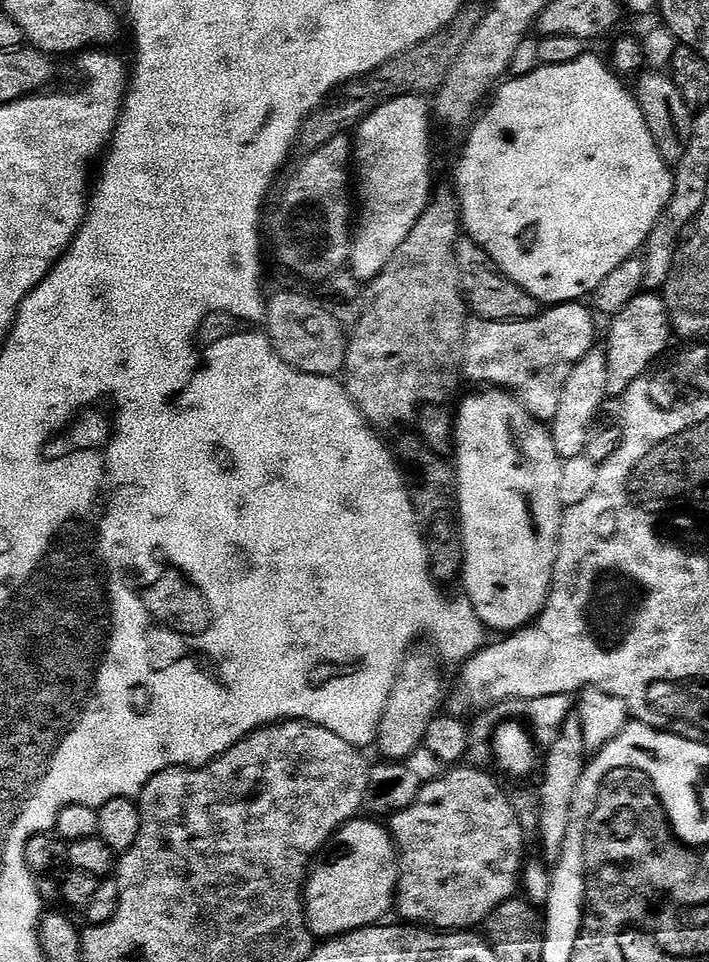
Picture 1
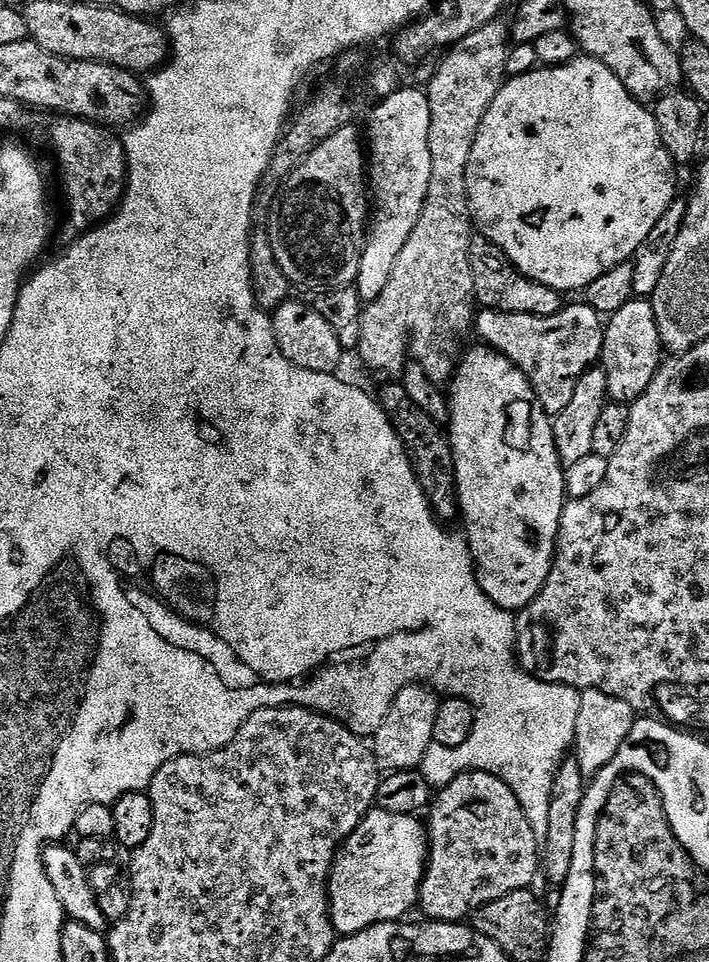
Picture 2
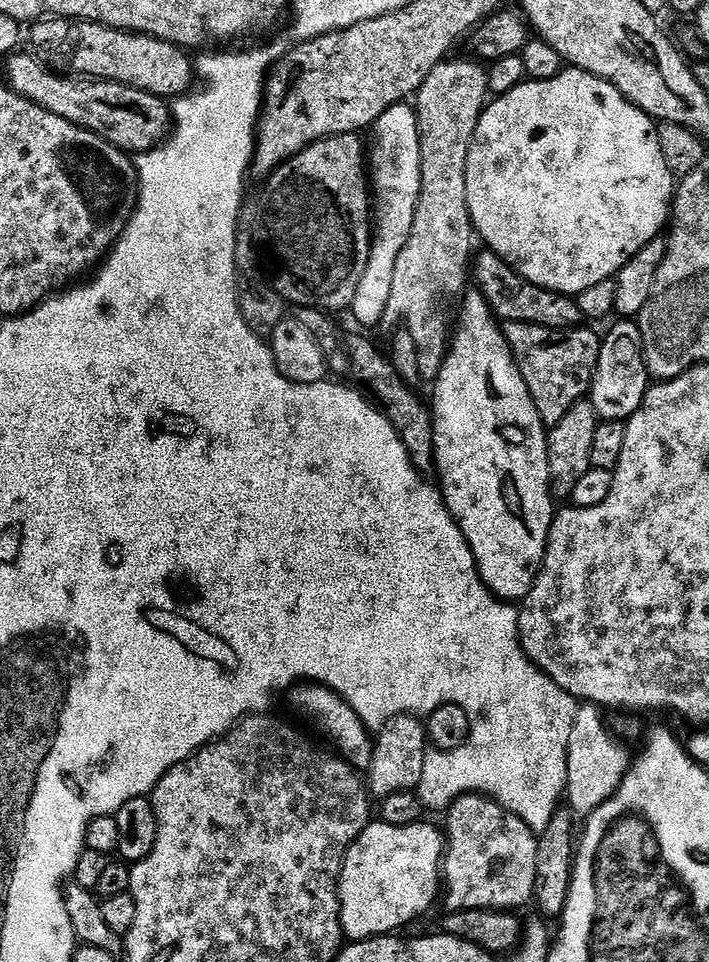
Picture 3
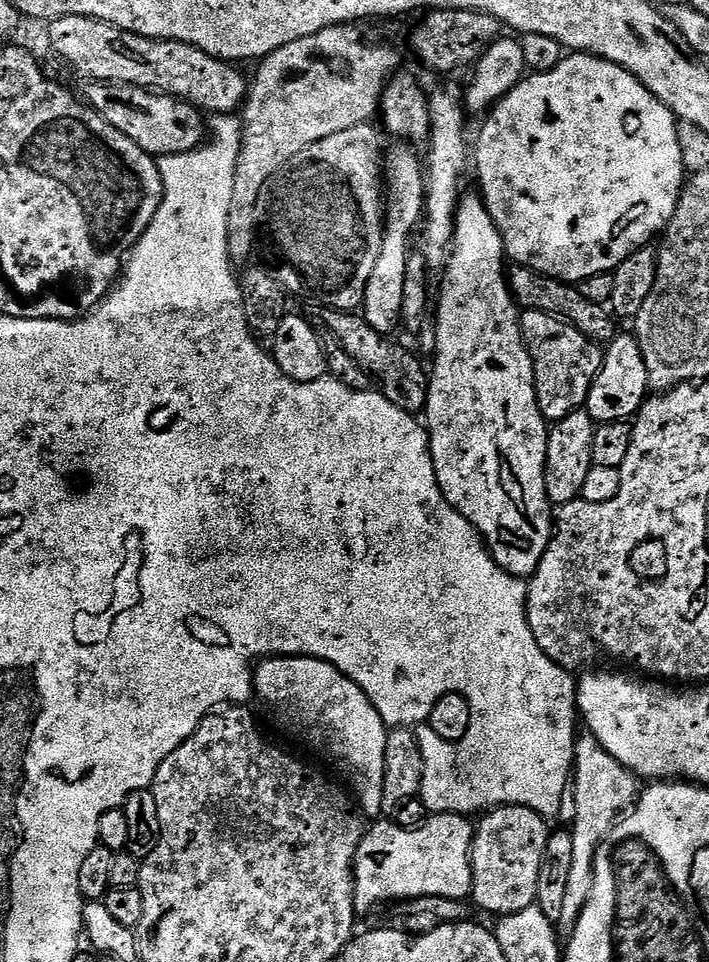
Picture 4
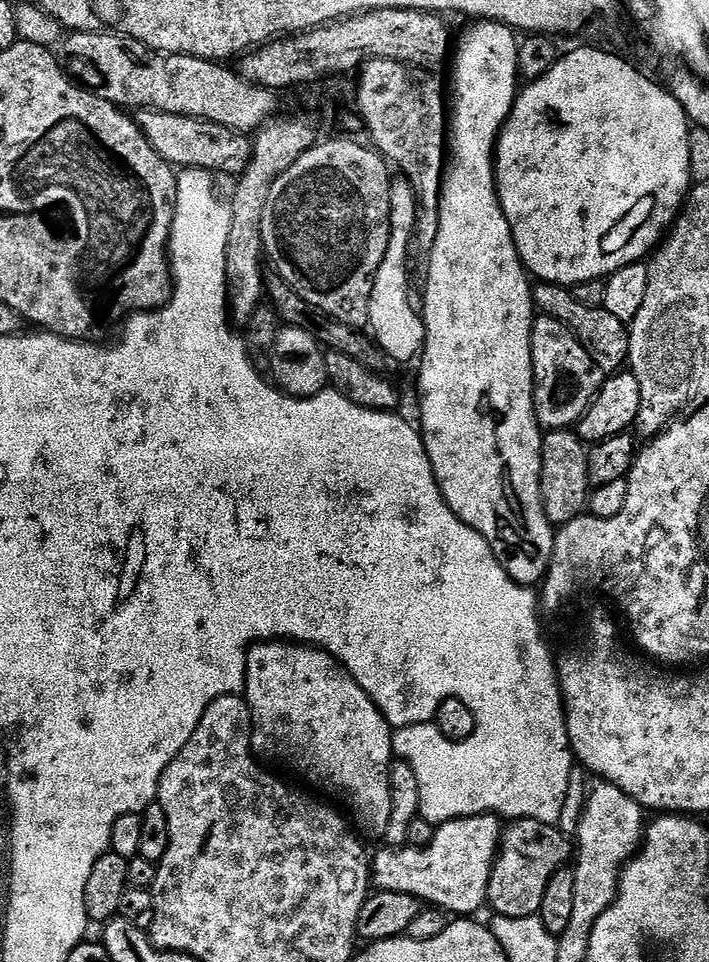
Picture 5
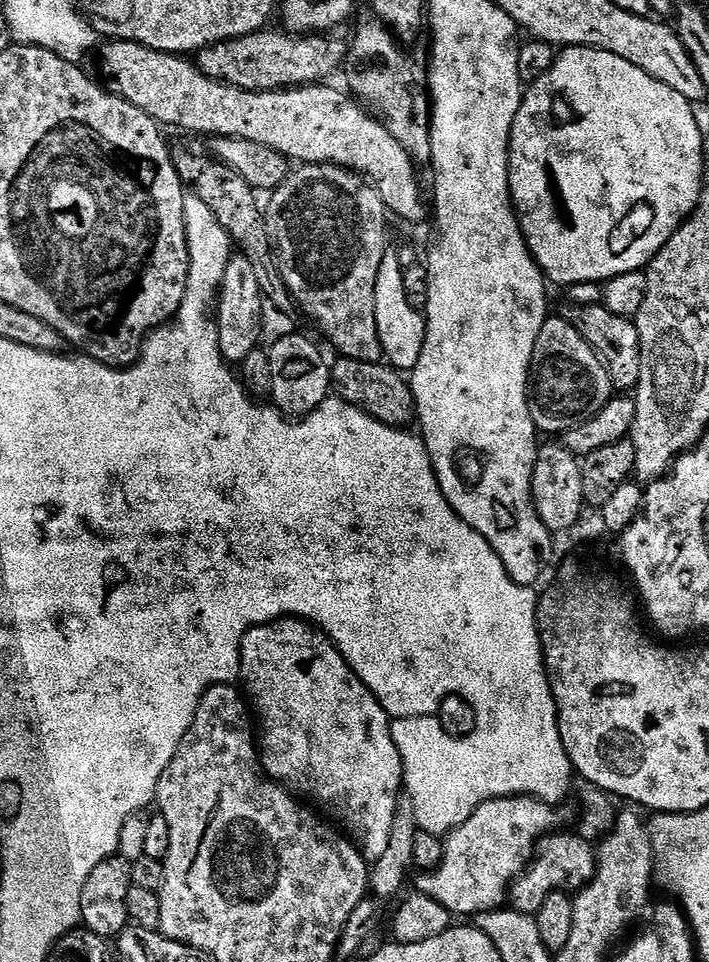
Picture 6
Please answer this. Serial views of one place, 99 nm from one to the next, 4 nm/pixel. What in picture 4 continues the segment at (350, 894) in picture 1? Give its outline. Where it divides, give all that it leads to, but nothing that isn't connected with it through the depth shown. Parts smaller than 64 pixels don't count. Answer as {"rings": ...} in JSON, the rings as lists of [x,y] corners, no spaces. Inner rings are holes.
{"rings":[[[442,812],[432,814],[425,819],[424,823],[418,828],[400,828],[394,822],[388,824],[376,824],[372,829],[365,831],[360,838],[360,845],[356,851],[356,863],[352,865],[352,879],[354,881],[354,898],[356,899],[357,913],[364,914],[371,910],[375,904],[388,904],[391,900],[403,900],[409,902],[416,899],[440,898],[464,902],[472,894],[472,838],[474,835],[474,824],[471,824],[469,817],[464,814],[454,812]]]}

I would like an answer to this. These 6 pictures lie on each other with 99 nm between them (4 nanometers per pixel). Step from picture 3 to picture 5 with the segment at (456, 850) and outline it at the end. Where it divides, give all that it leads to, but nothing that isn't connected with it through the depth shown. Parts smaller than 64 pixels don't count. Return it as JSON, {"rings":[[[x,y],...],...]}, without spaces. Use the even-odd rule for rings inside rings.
{"rings":[[[513,819],[503,829],[500,847],[492,861],[486,901],[487,907],[492,907],[491,911],[495,915],[526,918],[539,913],[550,878],[553,873],[561,871],[567,865],[564,864],[567,860],[569,863],[574,852],[569,837],[567,840],[560,830],[557,825],[544,825],[542,822],[527,819]]]}

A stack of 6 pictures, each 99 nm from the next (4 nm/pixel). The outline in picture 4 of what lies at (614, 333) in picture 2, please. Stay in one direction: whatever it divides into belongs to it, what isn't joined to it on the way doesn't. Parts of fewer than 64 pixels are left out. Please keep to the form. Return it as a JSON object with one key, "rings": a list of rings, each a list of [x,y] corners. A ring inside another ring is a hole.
{"rings":[[[616,334],[603,349],[600,369],[592,379],[586,405],[588,417],[597,426],[631,421],[640,411],[649,392],[646,366],[642,362],[642,352],[635,335]]]}

